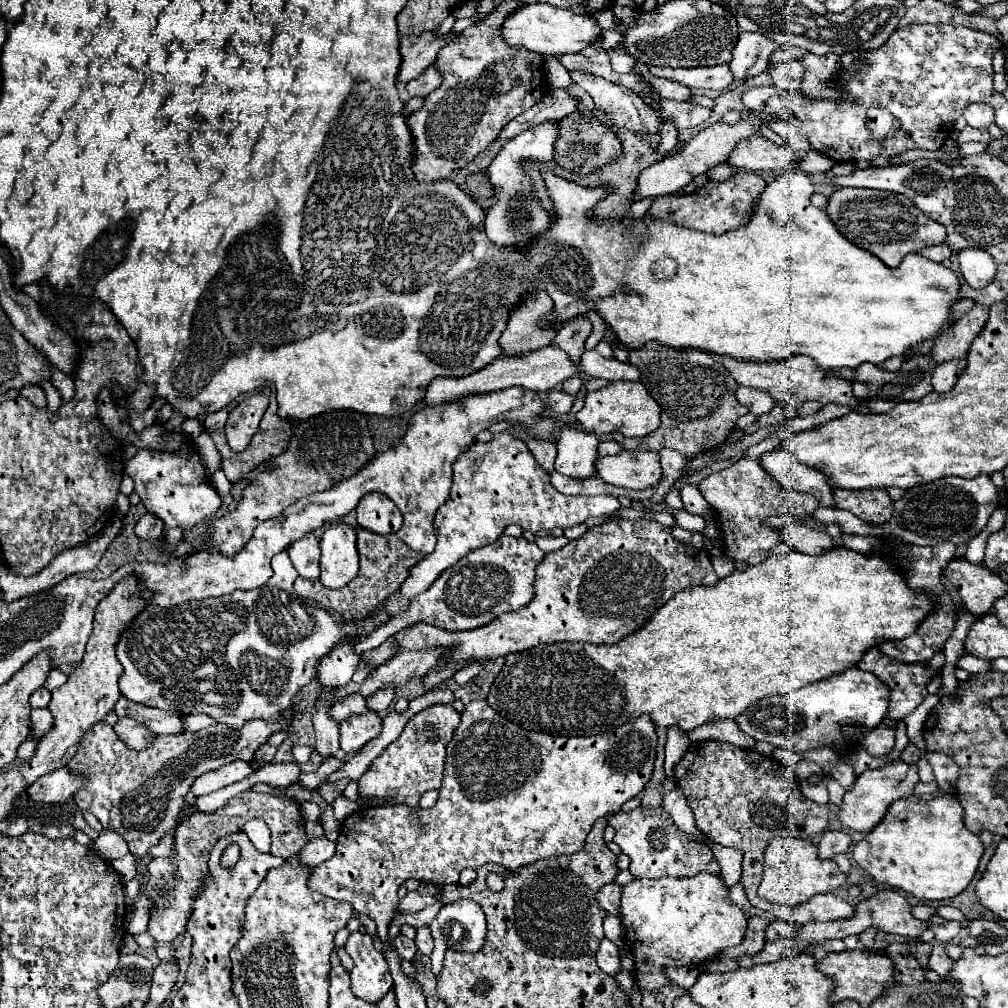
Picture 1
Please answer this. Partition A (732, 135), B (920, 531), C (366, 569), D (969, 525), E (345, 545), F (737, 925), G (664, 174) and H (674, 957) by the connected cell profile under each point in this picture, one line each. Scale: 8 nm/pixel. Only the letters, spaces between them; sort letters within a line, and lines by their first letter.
A G
B D
C
E
F H

